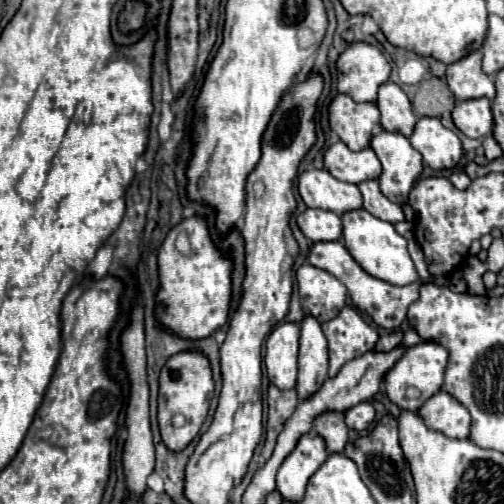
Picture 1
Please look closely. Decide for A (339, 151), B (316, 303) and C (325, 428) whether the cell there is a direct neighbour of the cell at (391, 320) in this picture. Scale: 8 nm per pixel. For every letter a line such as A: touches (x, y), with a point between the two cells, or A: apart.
A: apart
B: touches (333, 276)
C: apart

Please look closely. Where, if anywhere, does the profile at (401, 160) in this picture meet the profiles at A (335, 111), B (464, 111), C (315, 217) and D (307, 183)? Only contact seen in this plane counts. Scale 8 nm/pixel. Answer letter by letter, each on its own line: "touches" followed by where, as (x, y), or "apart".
A: touches (372, 135)
B: apart
C: apart
D: apart

